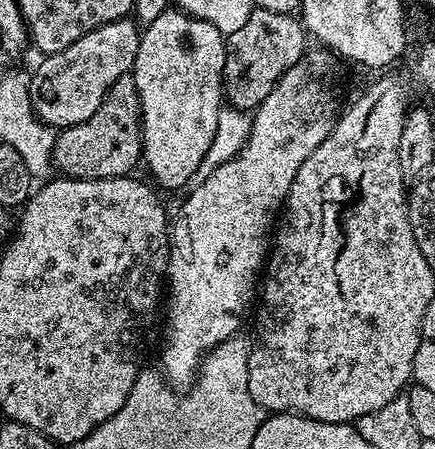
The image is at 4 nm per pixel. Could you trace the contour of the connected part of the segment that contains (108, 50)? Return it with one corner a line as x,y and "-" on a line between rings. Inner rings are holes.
126,17
116,19
67,45
54,55
46,55
40,61
37,68
32,68
29,80
31,81
31,105
38,119
43,123
49,124
54,129
64,129
87,121
95,109
99,109
101,102
105,100
105,95
119,81
119,77
130,74
133,70
135,53
139,53
139,41
141,40
141,31
138,24
132,18

